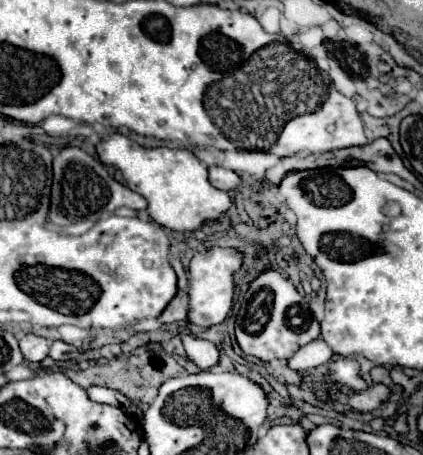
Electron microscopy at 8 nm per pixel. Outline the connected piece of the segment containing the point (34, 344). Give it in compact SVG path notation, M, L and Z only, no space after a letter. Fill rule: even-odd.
M26 333L20 339L20 351L28 363L42 363L48 357L50 341L32 333Z

